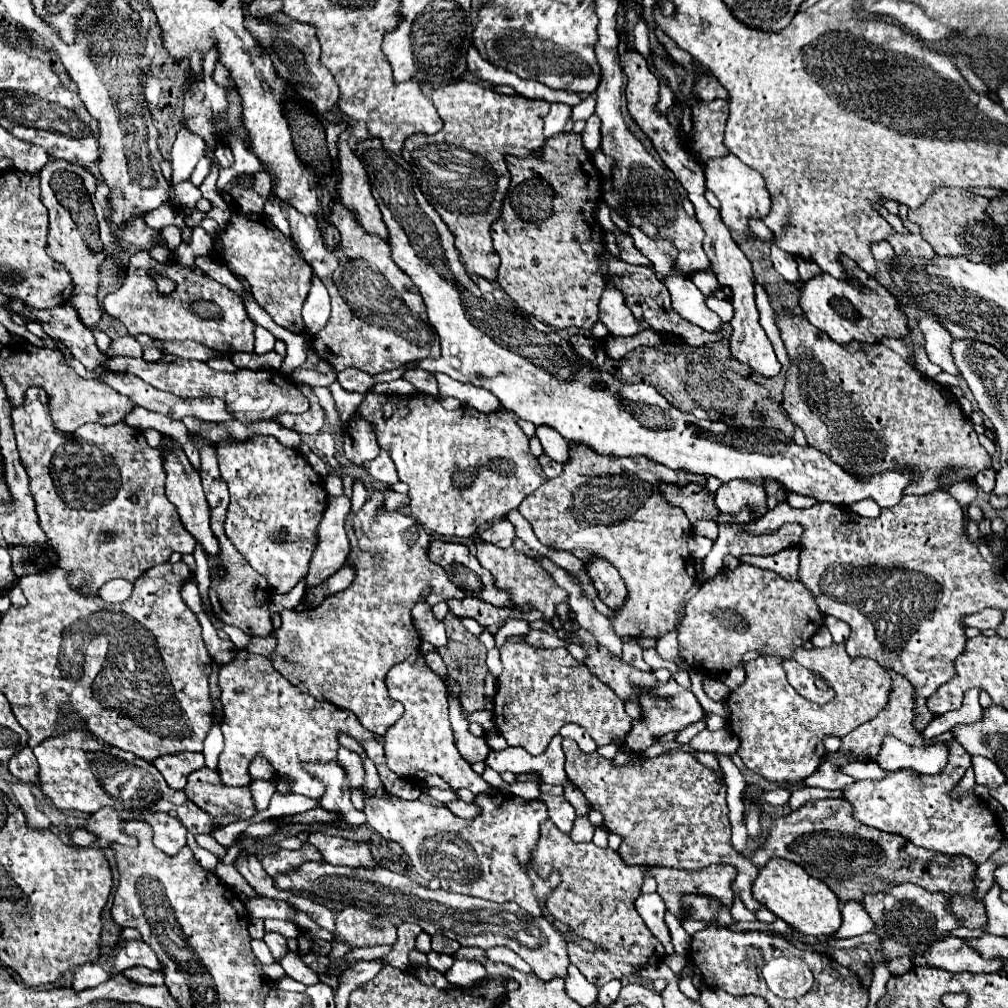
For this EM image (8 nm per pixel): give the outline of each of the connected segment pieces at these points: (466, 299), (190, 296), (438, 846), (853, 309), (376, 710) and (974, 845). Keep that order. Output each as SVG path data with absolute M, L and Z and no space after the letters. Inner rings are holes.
M369 137L359 141L355 147L355 155L365 165L373 197L381 209L383 223L389 231L389 249L395 265L411 277L411 281L419 287L423 303L427 307L429 323L435 327L441 339L441 357L437 361L419 361L417 365L427 371L443 371L447 375L455 375L457 381L469 383L475 387L483 387L491 391L505 409L513 411L519 419L531 421L535 427L549 425L561 433L567 443L581 443L591 447L599 455L613 457L635 457L645 455L661 461L671 469L685 469L697 475L713 475L717 479L747 479L763 483L765 479L775 479L791 493L809 495L817 501L839 503L843 507L853 505L861 499L873 499L881 509L893 507L903 499L903 491L917 481L917 473L909 467L905 469L889 469L871 477L861 477L845 471L841 465L833 463L825 453L813 449L811 445L797 445L791 437L785 437L779 429L753 427L753 429L737 429L727 425L725 421L697 421L693 413L685 413L673 407L655 387L647 383L621 383L617 377L607 373L605 369L597 369L593 361L579 359L573 351L571 343L563 339L553 327L543 325L535 317L527 313L519 313L519 309L509 301L497 301L493 293L483 293L467 275L461 265L459 253L453 245L453 235L447 231L447 225L437 217L437 211L429 205L425 195L419 189L419 181L411 169L411 165L399 155L383 149L377 137Z
M147 251L131 255L125 283L119 291L105 297L105 311L119 319L131 335L145 333L153 339L195 339L229 357L239 351L253 353L255 323L247 317L243 299L237 293L213 281L197 267L183 269L173 261L161 265L151 259ZM149 265L157 265L161 273L177 281L177 289L169 297L157 293L157 285L153 285L153 279L149 277Z
M497 789L495 797L477 795L475 803L483 807L483 813L465 821L447 807L423 803L419 799L407 801L387 793L385 797L365 797L363 813L367 823L385 839L397 841L405 849L423 879L439 879L441 889L459 895L495 903L515 901L529 915L539 917L547 895L559 885L555 873L545 881L537 877L531 865L531 849L537 845L539 825L549 819L545 803L537 799L525 801L501 789Z
M841 255L839 261L845 267L847 273L845 279L835 279L829 273L821 273L813 279L801 281L803 285L799 289L799 305L805 317L841 345L847 345L853 339L875 341L881 337L895 337L895 339L905 337L909 333L907 319L899 309L897 299L873 277L861 271L849 257Z
M373 493L359 511L349 511L345 517L345 531L351 541L351 553L347 559L361 559L361 571L357 571L353 583L329 597L323 599L321 605L307 611L283 609L281 629L275 631L277 647L271 653L273 667L303 693L313 695L317 701L329 701L341 709L355 713L365 729L377 735L385 735L391 725L401 719L403 705L389 697L385 687L387 671L405 661L411 653L419 651L421 639L413 629L411 607L421 597L425 589L431 589L427 601L447 601L447 599L463 599L465 593L461 587L449 581L447 571L433 563L427 555L429 549L429 533L425 527L399 511L383 509L383 493Z
M945 741L949 749L947 767L937 775L915 775L911 771L891 771L885 779L861 779L841 791L841 799L851 803L853 819L879 831L895 833L909 843L943 855L965 855L975 865L985 863L1001 847L1001 821L989 805L969 793L963 799L951 799L949 791L963 779L971 755L957 741Z

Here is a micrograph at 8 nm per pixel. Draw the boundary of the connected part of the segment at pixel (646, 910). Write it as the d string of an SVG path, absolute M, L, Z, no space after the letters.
M657 893L639 895L635 905L637 905L637 911L643 917L645 925L663 943L665 953L671 955L673 953L673 943L671 943L671 935L669 935L669 929L665 925L665 919L663 919L663 915L665 915L665 903L663 903L663 899Z

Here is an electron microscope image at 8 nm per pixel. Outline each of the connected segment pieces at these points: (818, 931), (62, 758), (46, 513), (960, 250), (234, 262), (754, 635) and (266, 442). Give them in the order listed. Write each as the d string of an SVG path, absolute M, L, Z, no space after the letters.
M773 859L763 869L759 869L759 875L753 883L753 897L779 919L783 919L789 927L797 929L803 935L833 935L837 933L843 921L841 903L837 895L823 881L817 881L791 861Z
M69 729L45 739L33 749L39 763L39 789L61 811L95 813L101 805L113 805L113 809L129 811L177 811L181 823L189 833L211 835L213 821L207 813L201 813L183 791L173 791L161 777L161 773L147 761L141 761L129 751L105 745L87 729Z
M29 387L25 391L25 403L13 407L11 421L21 463L31 479L39 525L59 555L59 567L71 571L73 583L89 585L93 591L99 591L111 579L135 581L147 569L167 563L171 553L185 555L195 551L197 541L185 533L177 509L173 509L173 503L165 497L167 475L163 469L163 451L159 447L149 447L139 429L131 429L127 423L119 421L109 427L85 423L75 433L61 433L49 417L47 393L39 387Z
M941 187L935 189L921 207L909 209L907 219L921 227L921 237L933 247L937 255L963 255L971 261L993 263L1005 259L1005 251L1001 231L993 225L993 221L989 221L989 217L985 217L987 205L989 199L977 193Z
M233 213L227 227L215 235L215 241L221 243L221 251L211 251L209 257L225 265L233 275L249 281L255 301L269 313L269 317L299 335L305 335L305 323L301 309L305 297L311 289L313 273L309 265L301 259L299 251L293 247L291 239L283 235L265 213Z
M739 565L737 569L723 569L717 577L705 581L687 605L687 617L679 625L679 657L703 675L719 677L735 667L751 649L789 659L785 661L789 683L799 695L821 705L833 699L829 683L819 689L815 685L817 675L791 661L791 653L803 647L821 625L823 613L817 609L813 595L803 583L785 581L769 569Z
M251 435L247 441L237 443L221 441L215 445L215 453L221 477L231 493L231 503L225 519L227 537L237 547L237 551L243 553L247 563L269 581L275 593L289 593L305 577L311 555L319 543L317 527L327 505L325 479L315 473L301 451L281 445L271 435Z

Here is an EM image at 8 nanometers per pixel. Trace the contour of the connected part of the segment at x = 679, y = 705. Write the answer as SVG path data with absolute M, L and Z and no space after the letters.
M673 679L667 681L665 685L657 685L657 687L665 687L665 697L653 697L651 693L641 693L637 697L639 707L641 707L641 719L633 719L631 731L625 737L625 747L629 747L631 751L641 753L647 747L655 745L665 733L685 729L689 723L695 723L695 721L703 719L703 715L705 715L705 711L697 703L695 695L691 691L683 689L681 685L677 685Z

